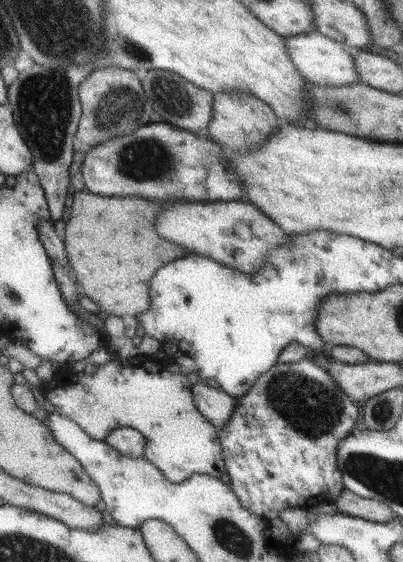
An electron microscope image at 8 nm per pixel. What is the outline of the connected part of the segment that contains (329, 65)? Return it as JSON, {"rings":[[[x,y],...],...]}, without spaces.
{"rings":[[[315,29],[306,34],[286,36],[284,49],[286,49],[292,65],[310,84],[342,86],[360,81],[360,77],[356,75],[356,67],[354,67],[353,51],[346,49],[340,42],[318,33]]]}

